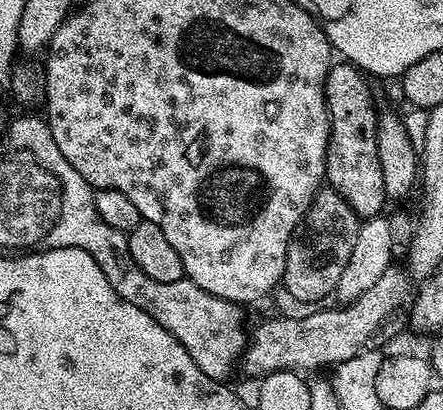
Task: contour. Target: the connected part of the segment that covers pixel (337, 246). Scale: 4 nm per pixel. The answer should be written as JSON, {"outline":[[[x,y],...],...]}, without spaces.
{"outline":[[[329,187],[319,189],[288,243],[288,255],[280,285],[285,293],[292,295],[295,303],[322,303],[329,293],[331,296],[337,290],[340,274],[352,250],[356,248],[359,224],[360,218],[356,211],[348,207],[346,200],[336,190]]]}

